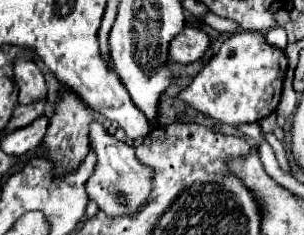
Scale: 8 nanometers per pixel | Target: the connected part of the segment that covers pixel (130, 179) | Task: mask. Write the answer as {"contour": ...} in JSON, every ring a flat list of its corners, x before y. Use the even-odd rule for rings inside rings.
{"contour":[[91,123,91,147,97,153,97,165,93,175,87,181,87,195,89,199,93,199,99,209,103,213,107,213,109,217,121,217,121,215,131,215,135,213,143,201,147,201,147,197,151,195,151,187,153,187,153,169,143,165,137,155,135,155,135,147,117,141,113,135,109,135,101,123]]}

